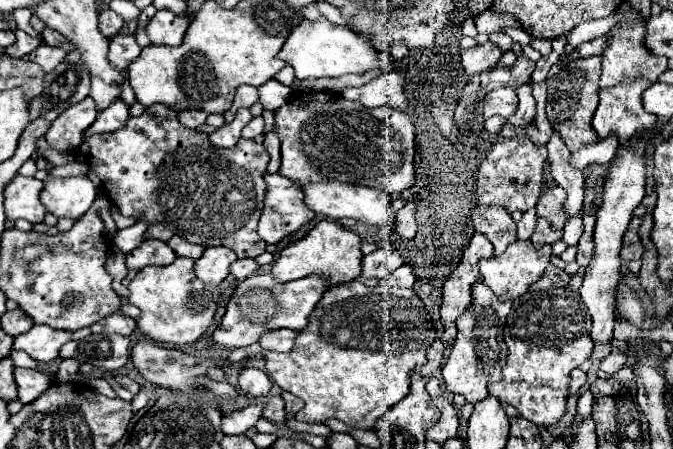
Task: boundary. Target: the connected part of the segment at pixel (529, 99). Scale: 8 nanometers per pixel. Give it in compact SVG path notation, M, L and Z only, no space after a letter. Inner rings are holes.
M520 86L520 88L516 88L516 94L518 94L520 102L518 102L516 114L507 118L507 123L520 128L526 128L526 126L534 120L536 100L534 100L534 96L532 96L532 88L530 88L530 86Z

